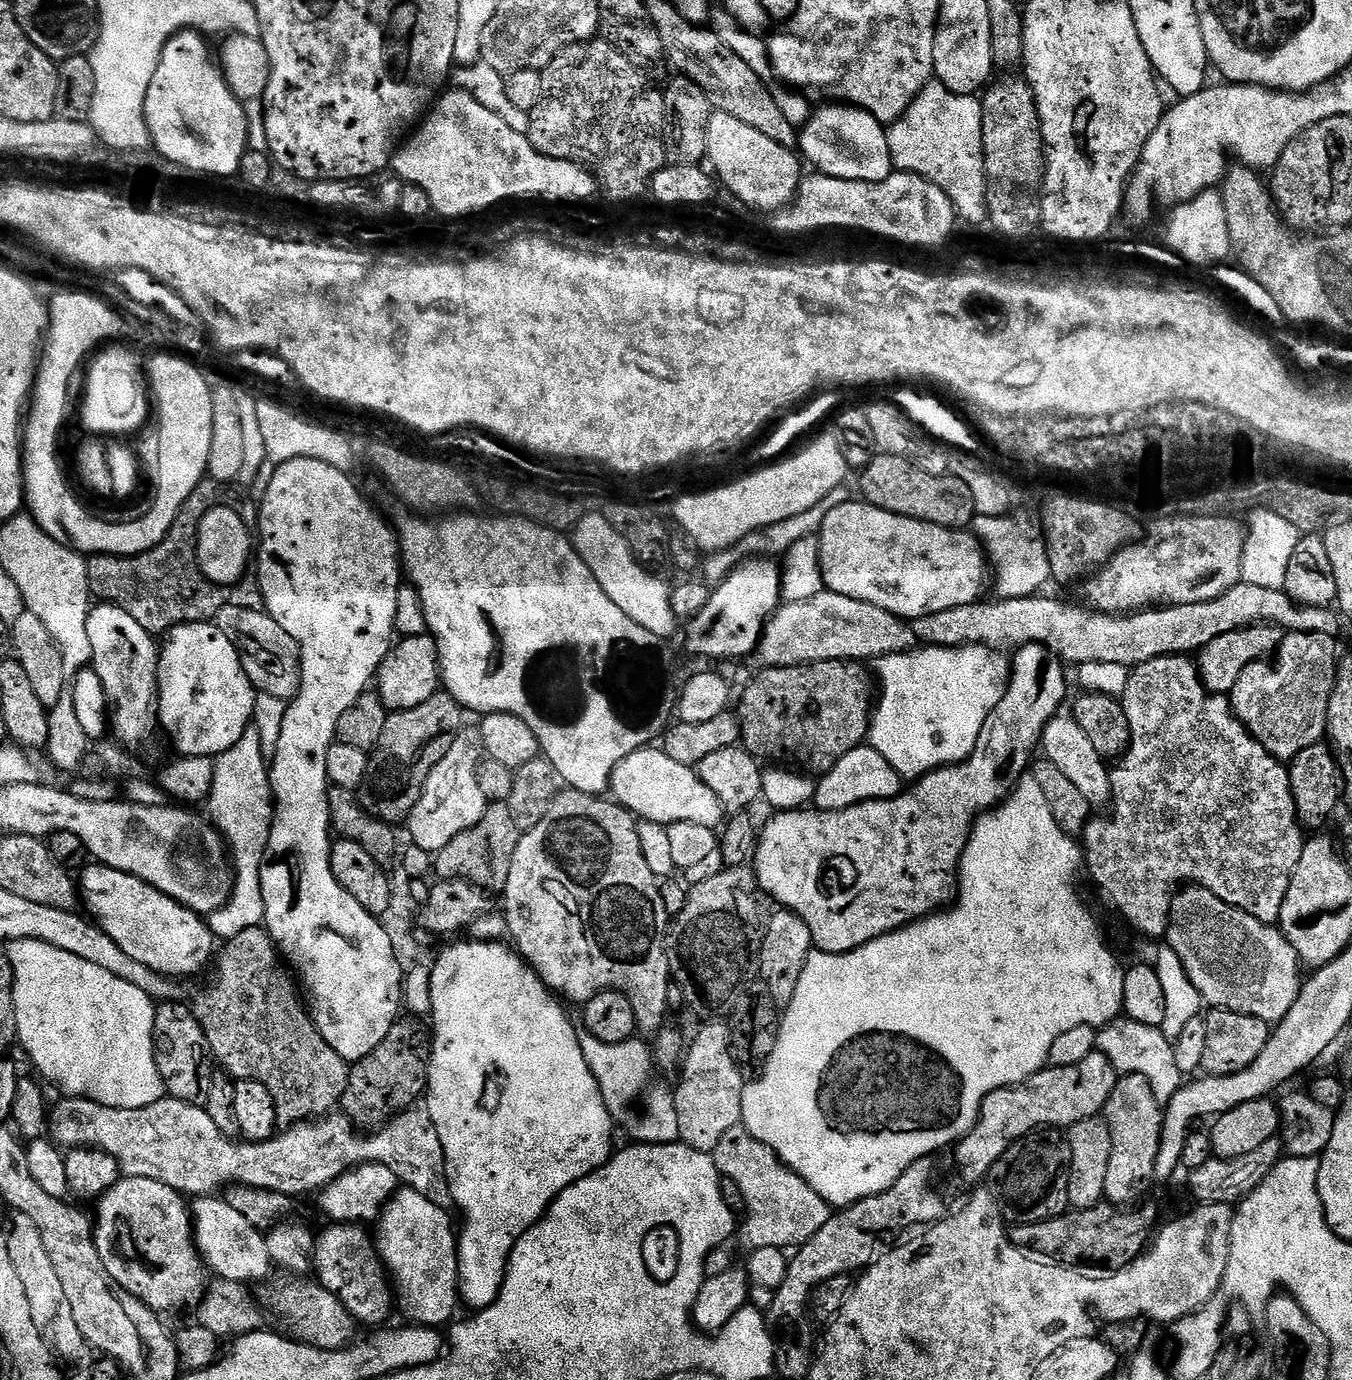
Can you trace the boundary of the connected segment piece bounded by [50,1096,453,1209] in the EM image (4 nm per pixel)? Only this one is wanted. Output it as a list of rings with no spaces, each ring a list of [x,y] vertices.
[[[81,1096],[61,1101],[50,1112],[50,1136],[61,1149],[105,1152],[107,1156],[114,1157],[125,1177],[154,1178],[154,1182],[162,1182],[188,1198],[211,1196],[233,1184],[284,1192],[287,1196],[299,1198],[303,1192],[319,1193],[320,1189],[334,1182],[342,1173],[357,1168],[360,1164],[381,1164],[390,1166],[390,1170],[394,1170],[396,1177],[407,1187],[418,1190],[418,1194],[426,1194],[426,1198],[430,1198],[430,1202],[434,1202],[439,1208],[453,1207],[442,1138],[438,1138],[438,1130],[424,1110],[402,1112],[399,1116],[392,1117],[389,1124],[371,1134],[361,1134],[356,1125],[343,1114],[329,1114],[318,1120],[285,1127],[271,1140],[254,1144],[224,1137],[218,1127],[214,1126],[206,1108],[199,1104],[165,1098],[138,1110],[122,1110],[114,1106],[102,1106],[93,1100],[83,1100]]]

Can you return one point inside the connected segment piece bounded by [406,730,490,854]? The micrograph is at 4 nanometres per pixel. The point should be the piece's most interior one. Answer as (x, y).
(451, 801)

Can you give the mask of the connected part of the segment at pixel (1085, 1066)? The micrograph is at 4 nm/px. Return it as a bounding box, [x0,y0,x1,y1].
[960,1051,1118,1180]

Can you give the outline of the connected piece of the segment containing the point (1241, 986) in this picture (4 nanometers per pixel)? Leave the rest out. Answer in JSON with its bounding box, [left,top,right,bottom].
[1166,886,1302,1026]

